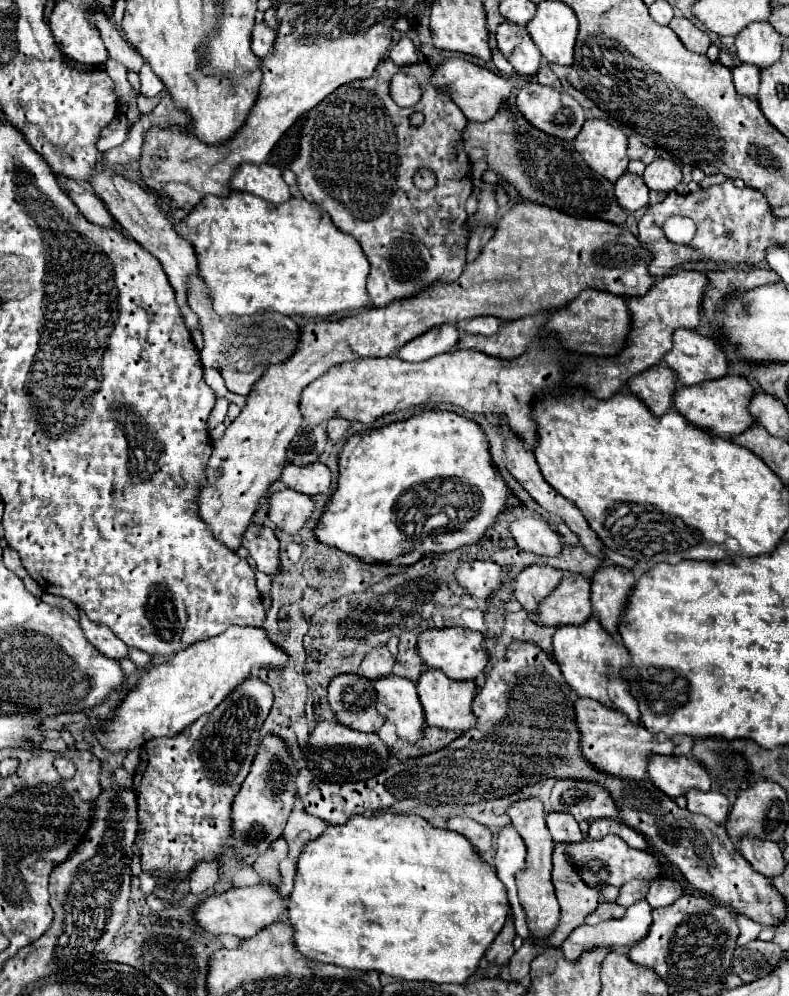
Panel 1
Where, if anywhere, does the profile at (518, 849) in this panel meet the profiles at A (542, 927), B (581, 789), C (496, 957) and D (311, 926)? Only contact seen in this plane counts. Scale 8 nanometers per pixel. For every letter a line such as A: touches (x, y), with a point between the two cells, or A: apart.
A: touches (515, 878)
B: apart
C: touches (513, 924)
D: touches (503, 885)

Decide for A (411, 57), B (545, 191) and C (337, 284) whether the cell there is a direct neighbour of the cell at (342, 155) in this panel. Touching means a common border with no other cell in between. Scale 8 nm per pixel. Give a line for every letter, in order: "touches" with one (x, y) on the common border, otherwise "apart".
A: touches (402, 65)
B: touches (463, 143)
C: touches (347, 233)

